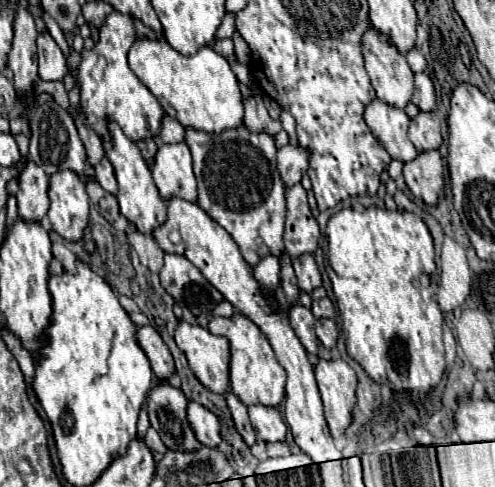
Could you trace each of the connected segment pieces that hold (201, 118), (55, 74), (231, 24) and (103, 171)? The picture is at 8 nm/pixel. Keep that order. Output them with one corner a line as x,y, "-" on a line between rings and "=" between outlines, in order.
137,39
129,51
129,67
159,99
165,113
183,127
215,135
243,125
243,95
239,91
239,81
227,59
209,45
201,47
195,55
181,55
167,41
=
47,29
37,35
37,55
39,55
39,77
43,81
63,81
67,73
67,61
=
227,13
225,17
223,17
223,23
221,23
221,27
219,27
219,31
217,31
217,39
225,39
225,37
231,37
235,33
235,15
233,13
=
103,157
99,165
95,165
95,179
97,179
97,183
99,183
105,191
109,191
109,193
113,193
113,195
117,193
115,171
113,171
113,165
111,165
111,161
109,161
107,157

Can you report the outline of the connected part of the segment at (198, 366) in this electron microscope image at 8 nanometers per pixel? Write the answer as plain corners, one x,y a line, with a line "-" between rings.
179,321
175,343
187,355
187,363
203,387
223,395
229,387
229,341
199,325

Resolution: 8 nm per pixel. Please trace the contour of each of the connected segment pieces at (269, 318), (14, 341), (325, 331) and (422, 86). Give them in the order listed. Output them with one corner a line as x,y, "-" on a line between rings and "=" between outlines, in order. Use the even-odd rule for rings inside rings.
173,197
167,201
167,221
165,225
161,225
159,229
153,231
155,241
159,243
159,247
167,253
179,253
183,257
187,257
203,275
205,279
223,293
223,297
243,315
247,315
261,331
263,335
269,339
277,361
283,365
283,369
287,371
287,399
285,399
285,421
291,427
293,439
295,443
315,461
315,463
325,463
331,459
343,459
341,451
335,447
333,437
329,433
325,415
323,415
323,405
321,405
321,397
317,391
317,383
315,383
315,375
313,375
313,367
307,359
307,351
301,345
301,341
297,339
297,335
293,333
291,325
289,325
289,317
279,309
279,305
275,303
273,297
269,297
265,293
265,289
257,283
255,275
253,275
253,267
243,259
237,243
231,239
231,235
219,227
219,223
215,223
197,203
189,203
185,199
-
171,231
179,231
181,233
181,243
171,243
169,241
169,233
=
5,327
1,329
1,333
3,333
3,339
5,339
5,343
9,345
9,349
11,349
11,353
15,355
15,359
19,361
19,367
21,367
21,371
23,371
23,375
25,375
25,383
27,383
27,387
31,389
31,397
35,397
35,393
33,393
33,377
35,377
35,367
33,367
33,361
31,361
31,353
21,345
21,341
15,337
15,335
11,335
=
317,319
317,323
315,323
315,333
317,333
317,337
321,339
321,343
323,343
327,349
335,347
339,333
337,333
337,325
335,325
333,319
=
417,73
415,75
415,93
411,99
413,105
419,107
419,111
433,111
435,109
435,91
429,75

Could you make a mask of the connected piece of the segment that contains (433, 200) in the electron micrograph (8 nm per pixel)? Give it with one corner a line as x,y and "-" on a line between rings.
439,151
419,153
415,161
405,163
403,167
405,183
415,199
423,201
425,205
437,205
443,181
443,161

